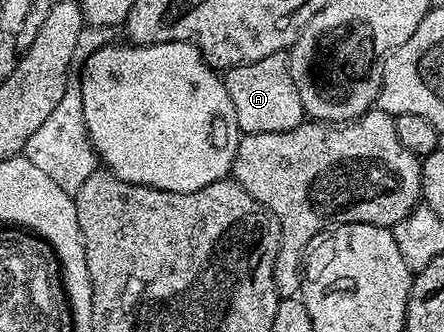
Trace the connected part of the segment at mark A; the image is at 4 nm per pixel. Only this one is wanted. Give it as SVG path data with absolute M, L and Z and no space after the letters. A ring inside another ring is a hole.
M276 54L252 64L229 67L224 81L232 96L238 129L242 134L288 132L307 117L291 63L284 59L282 54Z

